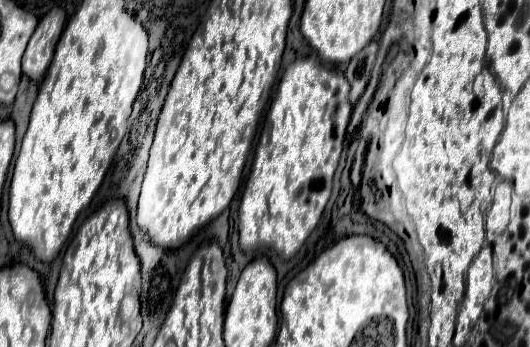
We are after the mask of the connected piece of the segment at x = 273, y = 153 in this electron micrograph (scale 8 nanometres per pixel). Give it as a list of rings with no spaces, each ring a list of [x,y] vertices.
[[[317,55],[293,61],[285,69],[239,205],[239,245],[244,252],[265,246],[289,260],[317,227],[331,197],[335,169],[353,111],[347,95],[349,83],[343,73],[323,67]]]

